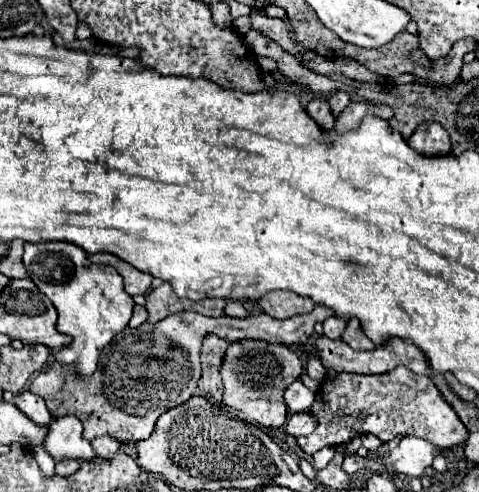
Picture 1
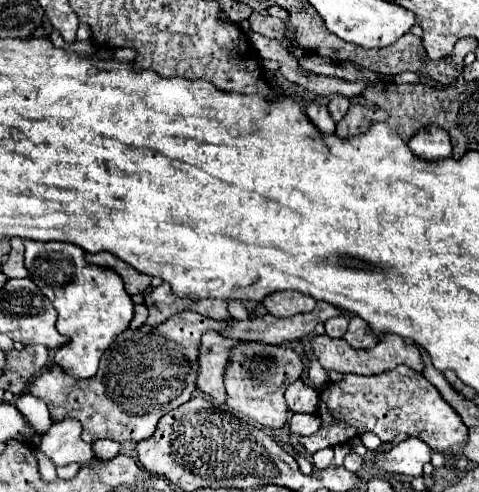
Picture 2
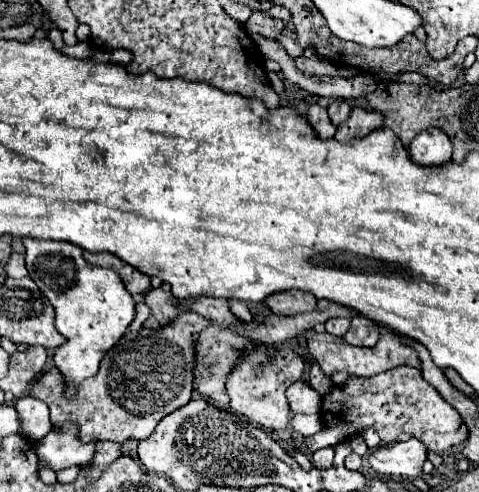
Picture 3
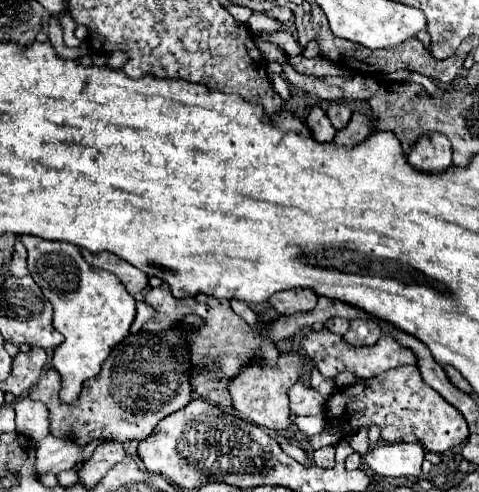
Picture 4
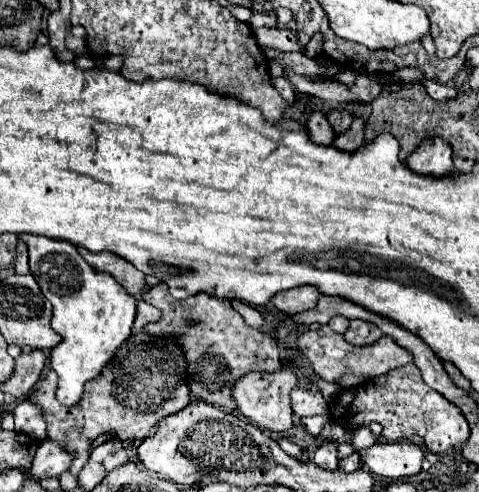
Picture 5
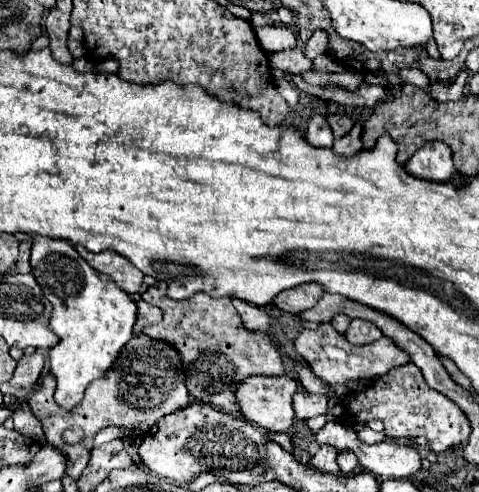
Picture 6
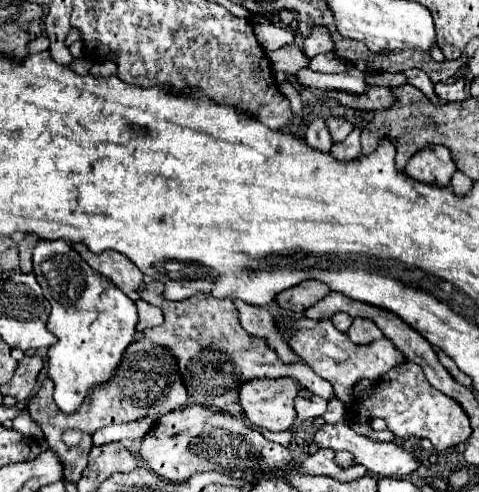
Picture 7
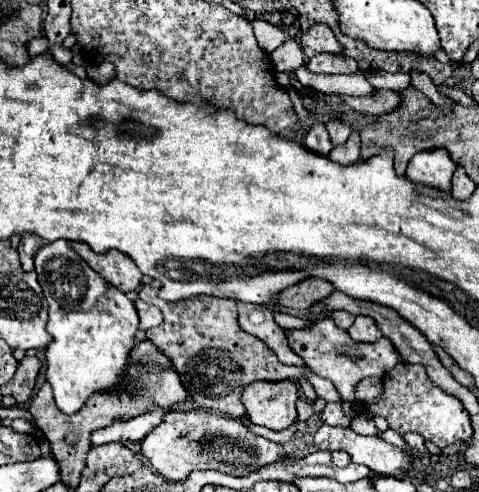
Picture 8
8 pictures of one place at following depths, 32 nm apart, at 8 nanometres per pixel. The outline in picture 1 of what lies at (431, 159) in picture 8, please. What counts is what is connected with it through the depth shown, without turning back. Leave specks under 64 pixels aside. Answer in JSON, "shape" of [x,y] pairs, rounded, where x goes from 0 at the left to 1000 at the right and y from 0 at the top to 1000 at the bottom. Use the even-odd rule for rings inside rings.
{"shape":[[[881,248],[877,260],[868,260],[864,276],[852,280],[852,297],[864,301],[873,313],[889,317],[914,317],[939,309],[939,280],[927,260],[910,248]]]}

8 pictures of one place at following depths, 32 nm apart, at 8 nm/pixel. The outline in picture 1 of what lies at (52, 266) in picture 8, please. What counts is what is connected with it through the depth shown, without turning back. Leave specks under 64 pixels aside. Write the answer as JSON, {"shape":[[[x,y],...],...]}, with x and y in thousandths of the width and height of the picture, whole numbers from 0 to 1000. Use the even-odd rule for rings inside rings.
{"shape":[[[142,492],[54,496],[46,533],[58,549],[58,565],[109,610],[121,634],[121,671],[154,687],[150,699],[125,707],[113,728],[125,740],[159,740],[159,756],[167,760],[192,760],[209,711],[259,671],[276,646],[280,610],[259,589],[255,561],[234,541],[192,537],[171,504]]]}

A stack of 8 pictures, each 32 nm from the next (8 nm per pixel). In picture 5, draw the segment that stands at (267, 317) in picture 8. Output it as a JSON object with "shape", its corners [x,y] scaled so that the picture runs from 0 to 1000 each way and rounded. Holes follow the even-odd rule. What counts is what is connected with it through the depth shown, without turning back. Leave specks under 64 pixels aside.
{"shape":[[[489,610],[484,622],[489,622],[489,630],[514,650],[518,663],[543,667],[543,663],[551,659],[551,642],[547,642],[539,630],[530,630],[526,622],[518,622],[518,618],[509,618],[509,614],[497,614],[497,610]]]}

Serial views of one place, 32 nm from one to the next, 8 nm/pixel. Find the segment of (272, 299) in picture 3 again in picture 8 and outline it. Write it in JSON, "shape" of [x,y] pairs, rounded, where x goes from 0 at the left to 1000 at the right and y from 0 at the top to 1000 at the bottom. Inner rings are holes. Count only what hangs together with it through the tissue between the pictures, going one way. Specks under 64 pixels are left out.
{"shape":[[[643,565],[630,569],[626,577],[614,577],[610,585],[597,585],[580,602],[580,618],[593,626],[614,626],[614,630],[643,630],[660,614],[676,610],[681,602],[693,598],[693,581],[681,569],[668,565]]]}

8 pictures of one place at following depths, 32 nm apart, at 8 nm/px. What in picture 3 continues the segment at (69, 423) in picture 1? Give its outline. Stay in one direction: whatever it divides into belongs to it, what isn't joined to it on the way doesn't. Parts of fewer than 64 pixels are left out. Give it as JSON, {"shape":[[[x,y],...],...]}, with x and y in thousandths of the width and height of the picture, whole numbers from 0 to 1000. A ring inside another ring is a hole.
{"shape":[[[142,858],[121,870],[109,870],[100,886],[79,902],[75,923],[88,943],[100,943],[113,955],[142,947],[180,947],[196,927],[196,902],[175,902],[163,890],[163,866]]]}

